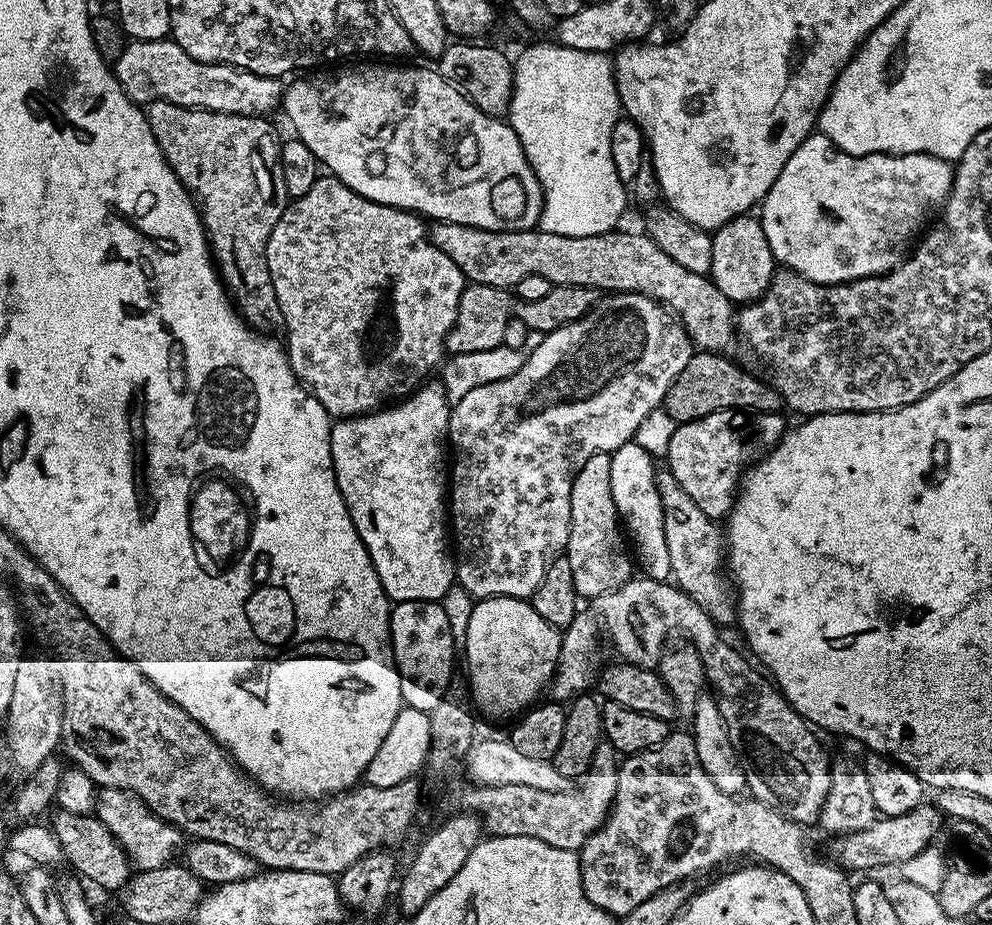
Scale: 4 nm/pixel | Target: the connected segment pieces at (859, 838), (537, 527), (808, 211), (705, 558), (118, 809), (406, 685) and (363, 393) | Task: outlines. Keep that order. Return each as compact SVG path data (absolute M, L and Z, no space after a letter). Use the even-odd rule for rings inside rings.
M925 802L901 816L877 818L862 830L837 835L833 839L836 841L832 844L831 859L839 867L851 870L853 873L854 871L864 872L867 868L884 868L887 864L900 866L935 841L932 839L939 832L940 823L942 823L942 817L938 809L932 803Z
M614 292L597 299L596 305L578 322L570 322L558 330L547 333L542 346L527 353L524 365L510 378L478 390L470 390L466 398L451 405L448 418L448 439L450 441L450 532L454 537L454 576L459 587L464 588L476 600L491 596L509 596L528 600L538 590L546 570L553 560L565 551L570 534L570 490L576 472L591 455L599 452L611 453L618 446L629 443L635 437L638 426L646 414L657 411L663 405L664 396L670 390L674 378L682 374L682 366L690 362L694 345L688 338L688 331L664 305L637 292Z
M813 134L805 138L802 146L798 146L798 150L794 150L794 154L790 154L790 162L786 162L786 166L782 166L782 174L778 174L774 186L764 195L762 207L758 212L758 219L761 226L764 227L766 242L770 242L770 250L777 265L783 266L787 271L797 272L799 276L806 277L810 282L815 284L847 284L850 280L861 280L867 276L884 276L886 273L894 271L903 262L905 256L909 255L914 241L921 235L925 225L929 223L928 215L931 214L932 208L936 208L935 210L943 209L945 200L952 192L953 175L953 165L937 156L922 154L921 152L902 154L901 156L889 156L887 154L851 156L842 151L830 138L826 138L822 134Z
M667 470L657 471L656 486L662 500L662 530L666 530L666 550L670 550L670 566L675 583L706 610L706 614L717 625L725 626L737 619L738 602L734 588L726 572L726 540L718 529L717 521L712 520L678 486L678 478Z
M100 788L96 794L94 815L105 824L106 830L120 844L120 848L128 856L133 869L145 872L146 870L158 870L167 868L173 863L176 851L181 851L180 829L168 824L162 818L158 818L133 792L118 790L117 788Z
M401 600L392 608L390 630L392 656L396 659L404 704L429 713L438 705L452 680L452 656L458 652L444 605L434 600Z
M321 174L316 177L314 186L310 186L310 190L306 190L306 194L295 197L289 203L288 207L284 209L282 218L278 218L278 226L274 226L274 230L270 234L266 246L266 262L270 270L276 301L284 319L283 331L288 332L288 340L286 339L288 364L300 379L301 384L309 392L315 394L318 402L322 402L329 417L363 416L366 412L377 411L385 402L410 396L431 377L428 375L436 367L436 371L441 367L442 361L445 359L444 340L450 334L450 330L458 318L458 306L466 287L466 281L462 270L458 270L453 259L448 258L434 244L429 229L426 224L424 228L423 223L425 224L425 221L417 213L406 212L403 208L391 208L388 204L379 204L362 198L336 176Z

